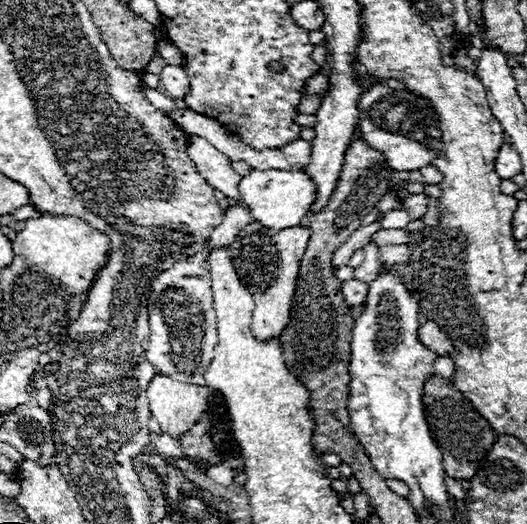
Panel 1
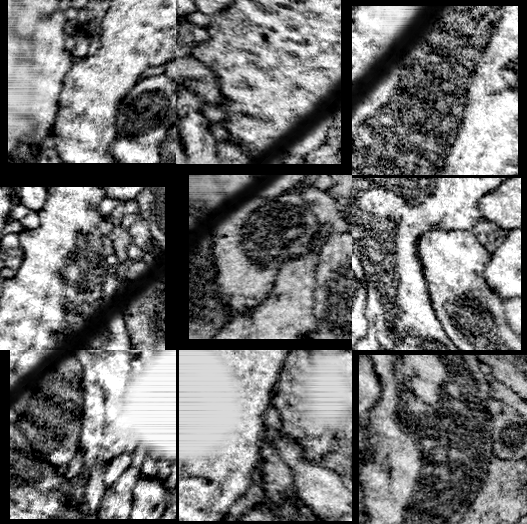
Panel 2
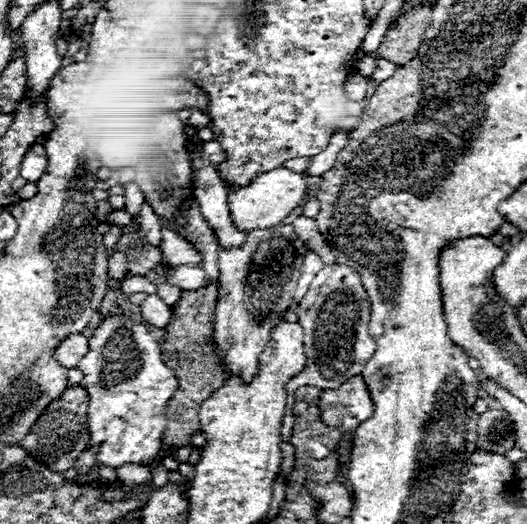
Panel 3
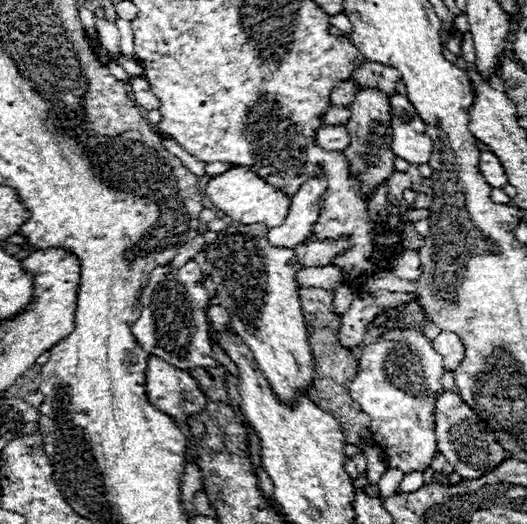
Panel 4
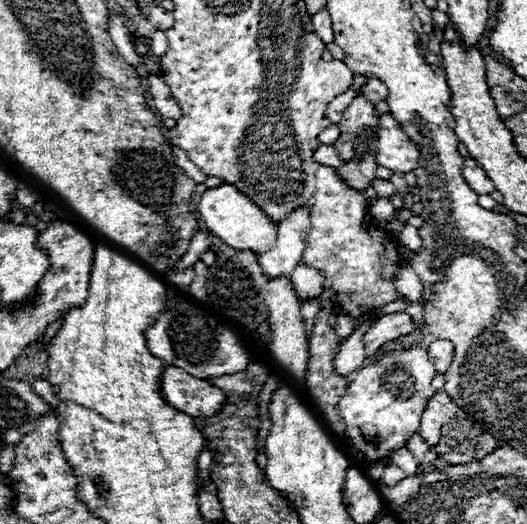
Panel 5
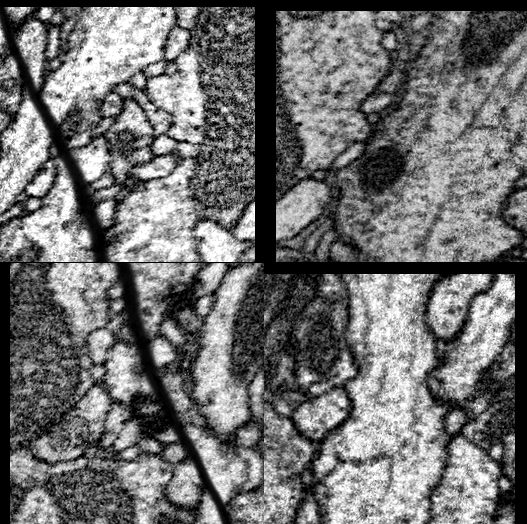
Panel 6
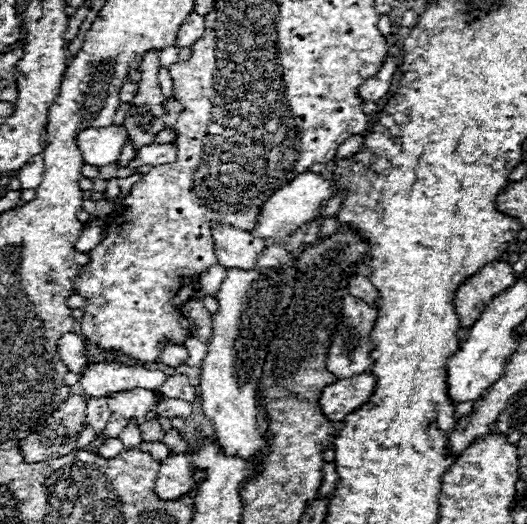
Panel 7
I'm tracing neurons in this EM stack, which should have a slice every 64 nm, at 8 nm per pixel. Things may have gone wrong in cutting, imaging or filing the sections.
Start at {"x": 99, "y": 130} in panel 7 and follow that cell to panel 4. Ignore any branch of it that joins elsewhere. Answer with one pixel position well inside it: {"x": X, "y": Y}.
{"x": 407, "y": 137}

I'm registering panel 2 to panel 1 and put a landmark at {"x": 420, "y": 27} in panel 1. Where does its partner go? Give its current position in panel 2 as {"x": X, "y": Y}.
{"x": 119, "y": 10}

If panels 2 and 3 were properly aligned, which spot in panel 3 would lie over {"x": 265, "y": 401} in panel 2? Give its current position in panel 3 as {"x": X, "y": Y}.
{"x": 282, "y": 431}

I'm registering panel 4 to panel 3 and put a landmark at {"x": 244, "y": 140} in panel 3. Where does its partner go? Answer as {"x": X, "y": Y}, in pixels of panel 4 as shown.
{"x": 278, "y": 130}

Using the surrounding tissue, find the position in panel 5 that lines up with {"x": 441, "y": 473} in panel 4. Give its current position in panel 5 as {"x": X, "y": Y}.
{"x": 425, "y": 468}

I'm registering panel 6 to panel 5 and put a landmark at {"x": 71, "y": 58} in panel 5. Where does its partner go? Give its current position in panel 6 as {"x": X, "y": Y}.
{"x": 471, "y": 67}

